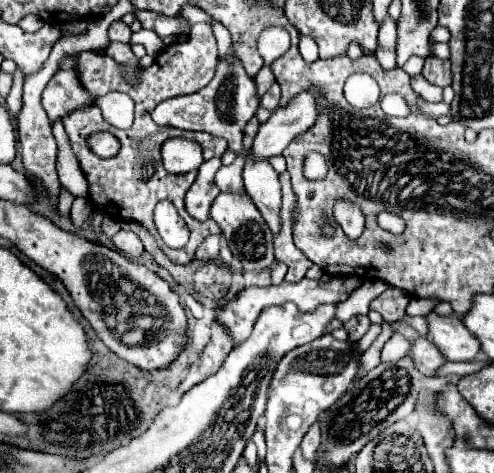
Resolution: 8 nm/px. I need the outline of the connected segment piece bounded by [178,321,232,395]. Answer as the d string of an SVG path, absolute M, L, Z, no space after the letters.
M216 321L212 323L212 337L210 339L208 345L204 347L202 355L190 365L190 375L186 375L186 379L180 383L180 387L178 387L180 395L188 387L208 379L210 375L214 375L222 367L222 363L226 361L228 353L232 351L232 339L228 337L228 331L218 327Z

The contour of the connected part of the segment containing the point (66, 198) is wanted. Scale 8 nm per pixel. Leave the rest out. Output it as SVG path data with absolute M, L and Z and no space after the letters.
M60 185L58 213L64 215L64 217L68 217L73 200L74 196L64 186Z

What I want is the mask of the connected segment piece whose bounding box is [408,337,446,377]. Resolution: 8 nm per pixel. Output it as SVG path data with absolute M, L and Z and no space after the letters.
M418 337L416 341L412 341L410 353L408 357L412 357L412 361L416 363L416 369L424 375L434 375L434 371L446 361L440 351L426 339L426 337Z

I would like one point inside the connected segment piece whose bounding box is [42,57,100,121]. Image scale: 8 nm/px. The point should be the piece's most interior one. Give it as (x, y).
(63, 93)

